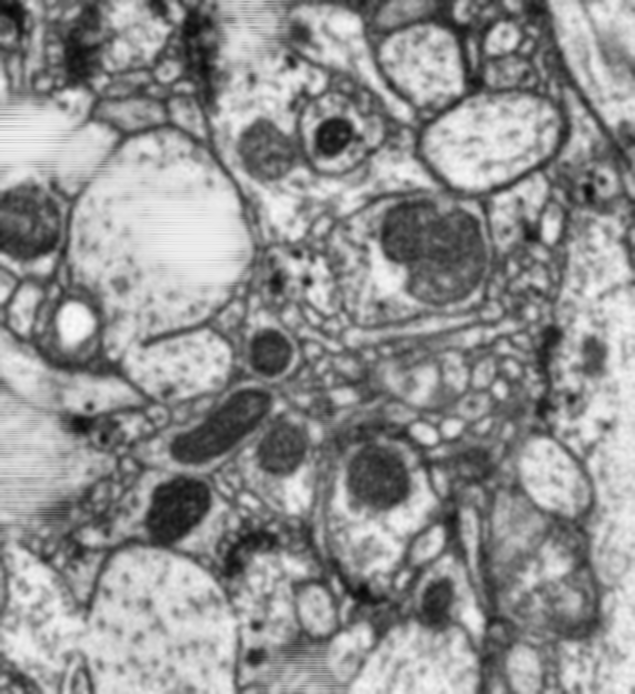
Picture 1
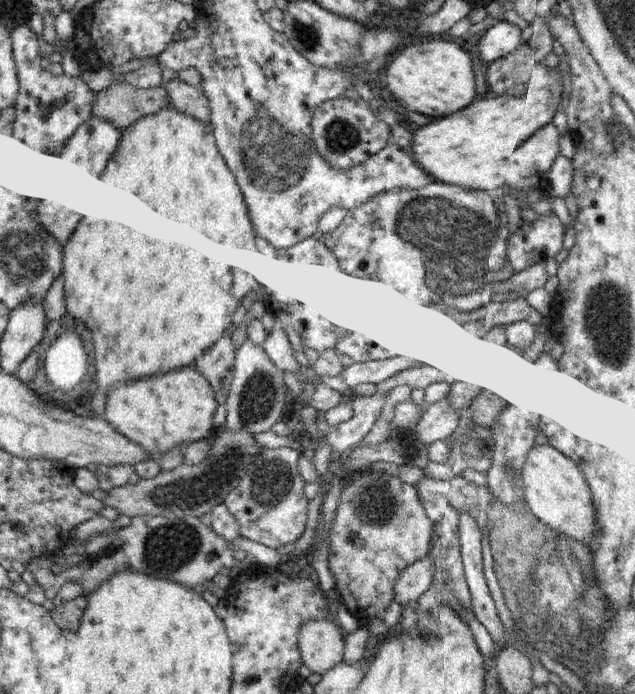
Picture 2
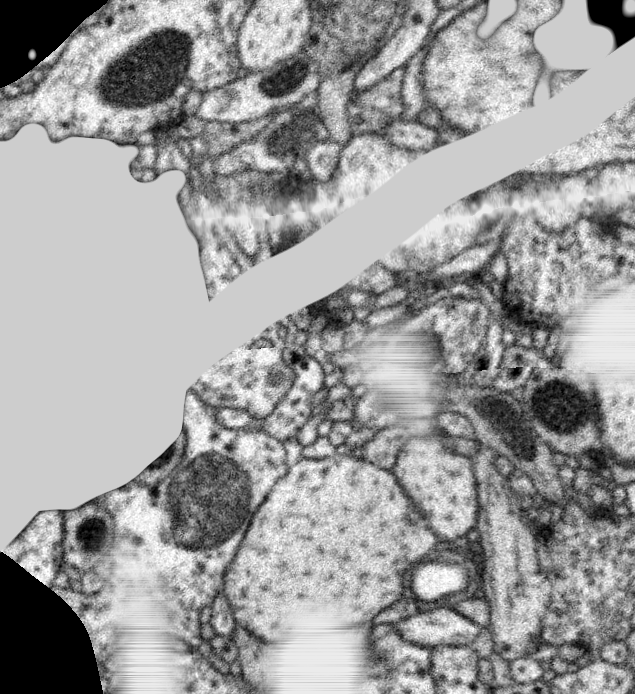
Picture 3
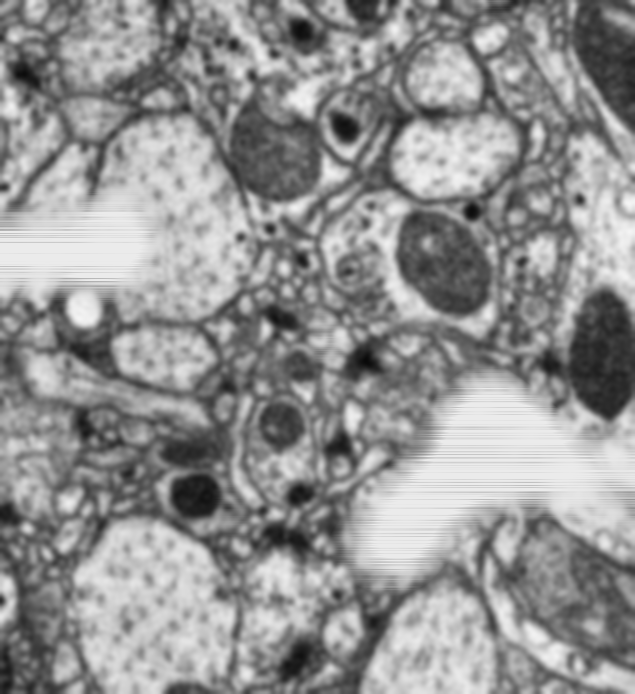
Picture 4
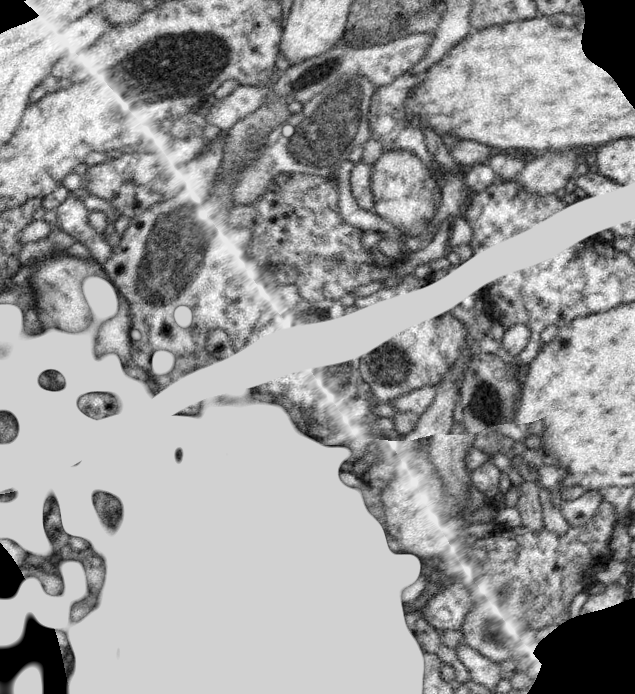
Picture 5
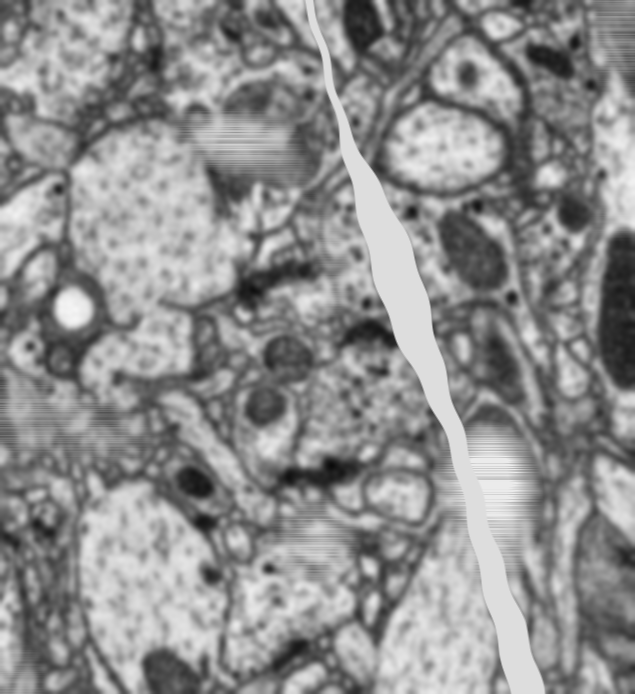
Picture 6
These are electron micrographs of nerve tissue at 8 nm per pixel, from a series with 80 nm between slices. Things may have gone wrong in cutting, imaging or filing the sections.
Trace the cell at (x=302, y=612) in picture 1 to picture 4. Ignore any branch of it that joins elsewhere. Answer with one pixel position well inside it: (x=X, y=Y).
(x=345, y=630)

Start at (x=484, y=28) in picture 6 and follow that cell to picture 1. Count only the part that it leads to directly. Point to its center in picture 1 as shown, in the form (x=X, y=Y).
(x=504, y=38)

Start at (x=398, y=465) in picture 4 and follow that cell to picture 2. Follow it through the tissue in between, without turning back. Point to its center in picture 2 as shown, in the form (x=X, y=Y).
(x=437, y=496)

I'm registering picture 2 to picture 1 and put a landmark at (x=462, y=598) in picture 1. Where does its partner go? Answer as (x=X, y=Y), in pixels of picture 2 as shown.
(x=457, y=597)

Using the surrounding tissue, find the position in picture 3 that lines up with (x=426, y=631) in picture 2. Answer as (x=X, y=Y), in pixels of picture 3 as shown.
(x=437, y=97)

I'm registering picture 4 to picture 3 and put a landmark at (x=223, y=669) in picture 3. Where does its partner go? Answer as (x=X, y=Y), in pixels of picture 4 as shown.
(x=121, y=80)

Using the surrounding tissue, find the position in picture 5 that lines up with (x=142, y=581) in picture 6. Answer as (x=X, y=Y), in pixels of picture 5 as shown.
(x=628, y=405)

